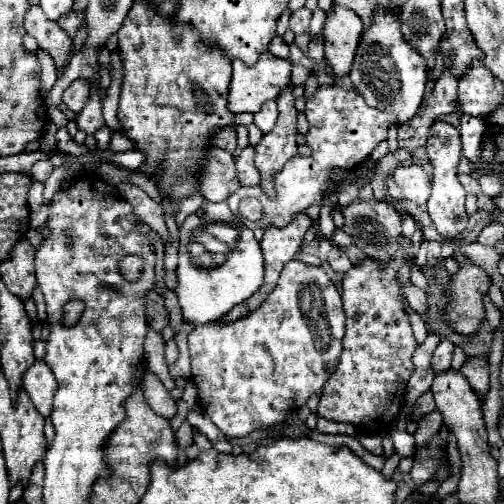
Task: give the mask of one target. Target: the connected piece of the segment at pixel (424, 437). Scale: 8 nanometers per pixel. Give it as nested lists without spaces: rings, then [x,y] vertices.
[[[430,412],[428,416],[420,418],[418,428],[416,428],[416,434],[414,434],[414,438],[416,438],[416,448],[428,444],[428,442],[440,432],[440,428],[442,428],[440,412]]]

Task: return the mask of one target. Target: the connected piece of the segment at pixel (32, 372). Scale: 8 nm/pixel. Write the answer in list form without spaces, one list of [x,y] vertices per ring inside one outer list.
[[[36,360],[24,374],[22,374],[22,386],[28,392],[30,400],[34,402],[36,410],[42,416],[48,416],[52,410],[52,398],[58,390],[58,384],[54,380],[54,374],[50,366],[44,360]]]

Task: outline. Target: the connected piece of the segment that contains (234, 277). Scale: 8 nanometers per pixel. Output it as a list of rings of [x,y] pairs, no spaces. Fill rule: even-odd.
[[[204,202],[202,208],[190,214],[184,224],[180,226],[180,254],[178,254],[178,268],[176,268],[176,288],[174,294],[178,298],[182,316],[186,324],[202,326],[210,320],[222,318],[234,306],[250,298],[264,282],[264,260],[260,252],[260,244],[254,238],[252,230],[242,226],[236,246],[228,254],[210,254],[206,248],[190,250],[190,240],[194,240],[194,232],[202,230],[210,222],[222,222],[238,226],[236,216],[230,212],[226,202]]]

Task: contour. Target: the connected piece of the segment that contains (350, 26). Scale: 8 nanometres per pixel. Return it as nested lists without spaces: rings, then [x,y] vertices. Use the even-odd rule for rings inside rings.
[[[332,6],[324,20],[324,56],[338,78],[346,76],[362,34],[362,20],[344,6]]]

